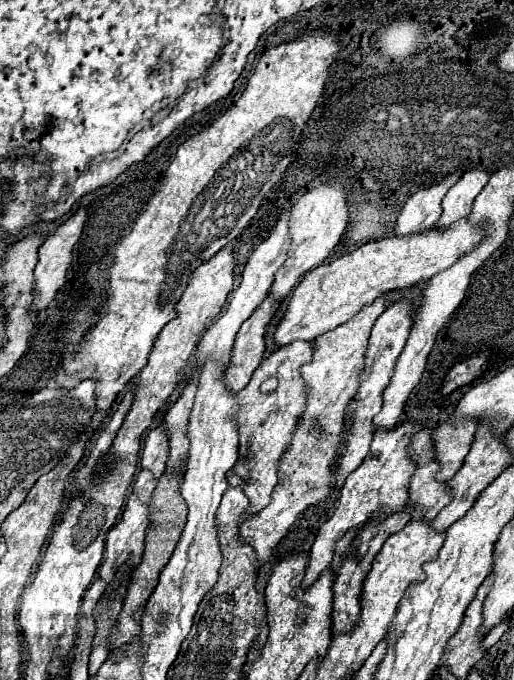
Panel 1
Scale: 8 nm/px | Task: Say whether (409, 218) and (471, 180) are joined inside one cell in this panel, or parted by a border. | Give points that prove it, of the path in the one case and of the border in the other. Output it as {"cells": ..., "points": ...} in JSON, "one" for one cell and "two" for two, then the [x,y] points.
{"cells":"two","points":[[436,226],[438,219],[440,219],[443,213],[442,199],[460,180],[463,172]]}

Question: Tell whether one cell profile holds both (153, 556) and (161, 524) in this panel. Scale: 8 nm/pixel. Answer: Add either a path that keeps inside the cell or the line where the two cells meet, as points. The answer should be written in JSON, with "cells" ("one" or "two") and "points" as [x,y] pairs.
{"cells":"one","points":[[157,540]]}

